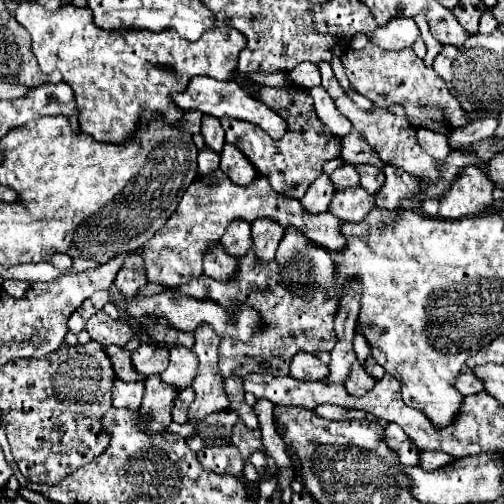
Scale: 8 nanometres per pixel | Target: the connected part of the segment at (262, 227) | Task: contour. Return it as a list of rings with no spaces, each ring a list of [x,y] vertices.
[[[268,217],[256,219],[252,223],[252,241],[256,249],[256,257],[260,261],[272,261],[278,243],[282,241],[284,227],[276,225],[276,221],[268,221]]]

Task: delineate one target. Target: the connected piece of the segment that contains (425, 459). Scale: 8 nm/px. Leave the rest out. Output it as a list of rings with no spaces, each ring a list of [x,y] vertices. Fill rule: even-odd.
[[[420,451],[418,467],[422,467],[424,471],[432,471],[432,469],[440,469],[442,465],[446,465],[452,459],[454,457],[450,457],[448,453],[442,453],[442,451]]]

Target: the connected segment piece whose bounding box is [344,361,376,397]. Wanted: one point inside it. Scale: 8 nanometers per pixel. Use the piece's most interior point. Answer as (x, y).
(359, 382)

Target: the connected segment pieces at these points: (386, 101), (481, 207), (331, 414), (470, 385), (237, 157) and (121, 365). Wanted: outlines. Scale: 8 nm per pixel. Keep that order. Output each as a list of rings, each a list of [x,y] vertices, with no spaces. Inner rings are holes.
[[[369,42],[364,49],[348,49],[342,55],[342,63],[346,69],[346,75],[352,83],[352,87],[368,97],[376,107],[388,107],[390,103],[400,103],[406,109],[406,115],[410,115],[410,123],[418,125],[426,119],[442,121],[450,127],[464,127],[468,123],[466,113],[462,111],[458,99],[448,91],[446,83],[432,71],[426,69],[422,59],[416,57],[412,49],[404,51],[384,51]],[[432,79],[432,85],[426,85]]]
[[[470,165],[460,169],[458,177],[452,181],[450,189],[440,195],[440,217],[442,219],[460,219],[474,217],[492,207],[492,181],[486,177],[480,167]]]
[[[318,405],[314,409],[316,415],[324,417],[324,419],[332,419],[332,421],[344,421],[344,419],[364,419],[366,413],[364,411],[352,411],[352,409],[346,409],[346,407],[338,407],[338,405]]]
[[[466,371],[466,373],[458,375],[456,389],[460,393],[464,393],[464,395],[474,395],[474,393],[480,393],[484,389],[484,381],[480,381],[478,377],[474,377],[472,371]]]
[[[230,143],[224,145],[224,151],[220,155],[220,171],[226,173],[228,179],[236,185],[250,185],[258,175],[254,165]]]
[[[102,345],[104,351],[108,353],[108,359],[112,361],[112,367],[114,367],[114,373],[118,379],[122,381],[142,381],[142,377],[134,371],[132,367],[132,361],[130,361],[130,353],[122,347],[116,347],[116,345]]]

